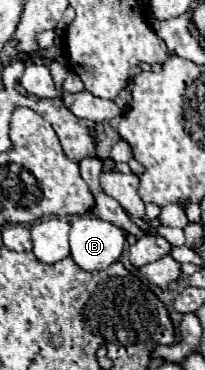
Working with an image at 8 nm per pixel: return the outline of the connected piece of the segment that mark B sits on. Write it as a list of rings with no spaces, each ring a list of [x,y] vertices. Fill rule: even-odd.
[[[93,214],[71,220],[71,258],[81,270],[105,270],[119,260],[125,248],[125,232]]]

